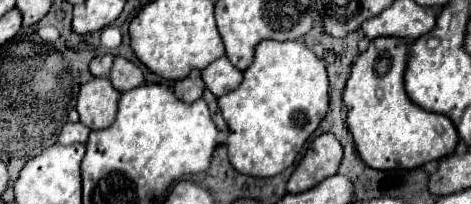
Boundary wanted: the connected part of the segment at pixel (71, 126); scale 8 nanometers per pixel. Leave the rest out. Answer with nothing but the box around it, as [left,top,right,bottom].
[59,123,89,145]

